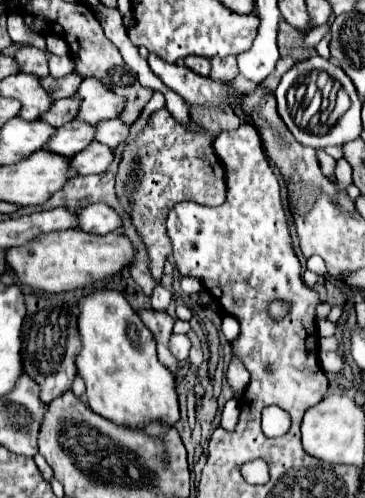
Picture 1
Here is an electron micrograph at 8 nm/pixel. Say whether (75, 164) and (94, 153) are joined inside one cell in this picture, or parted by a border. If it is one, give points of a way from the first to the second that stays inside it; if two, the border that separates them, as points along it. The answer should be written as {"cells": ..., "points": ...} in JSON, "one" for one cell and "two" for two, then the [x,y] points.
{"cells":"one","points":[[84,160]]}

